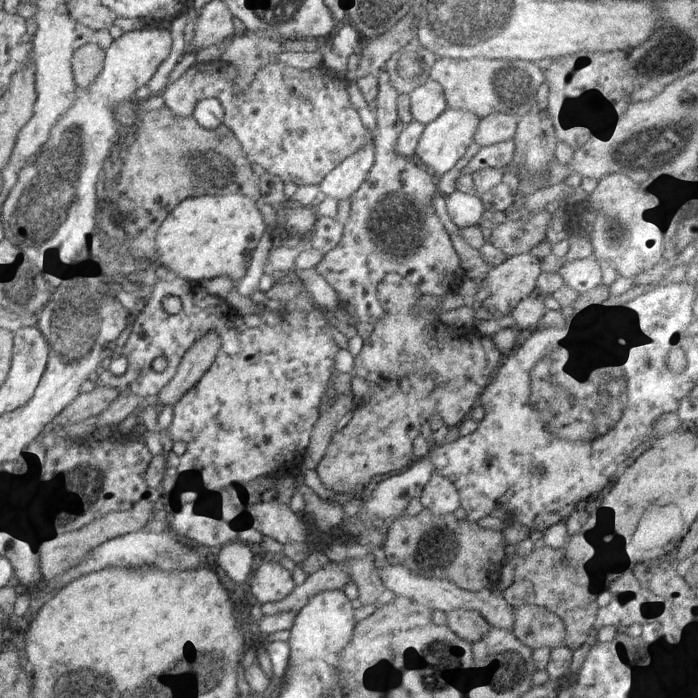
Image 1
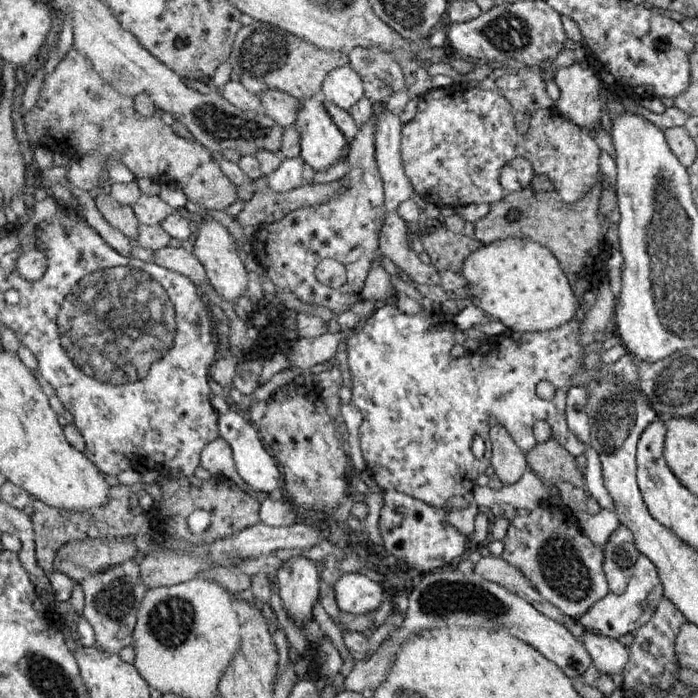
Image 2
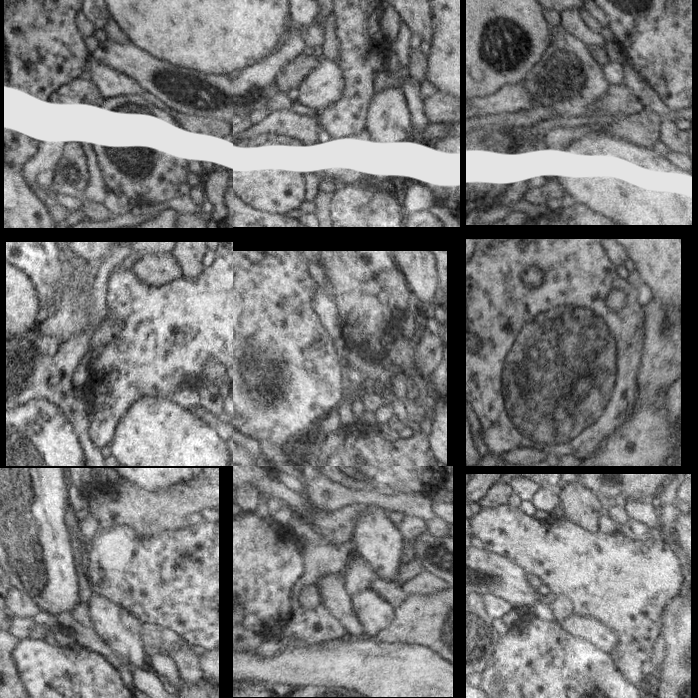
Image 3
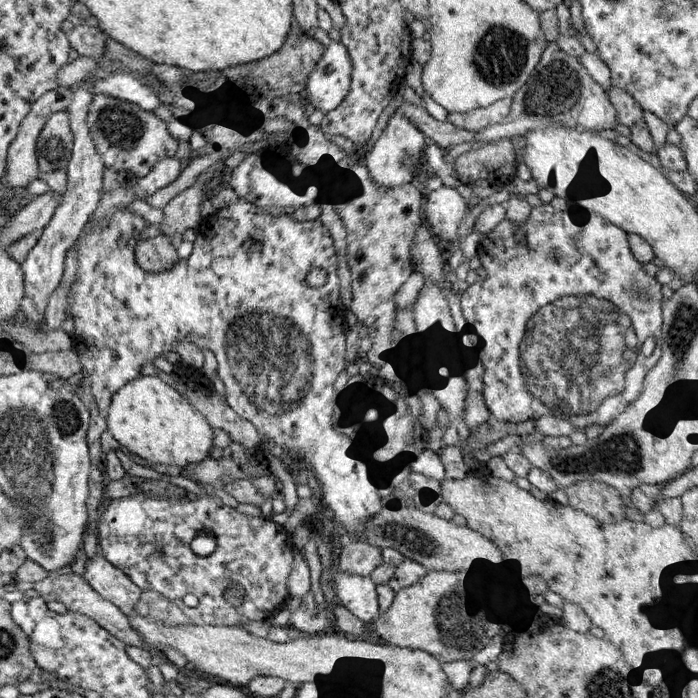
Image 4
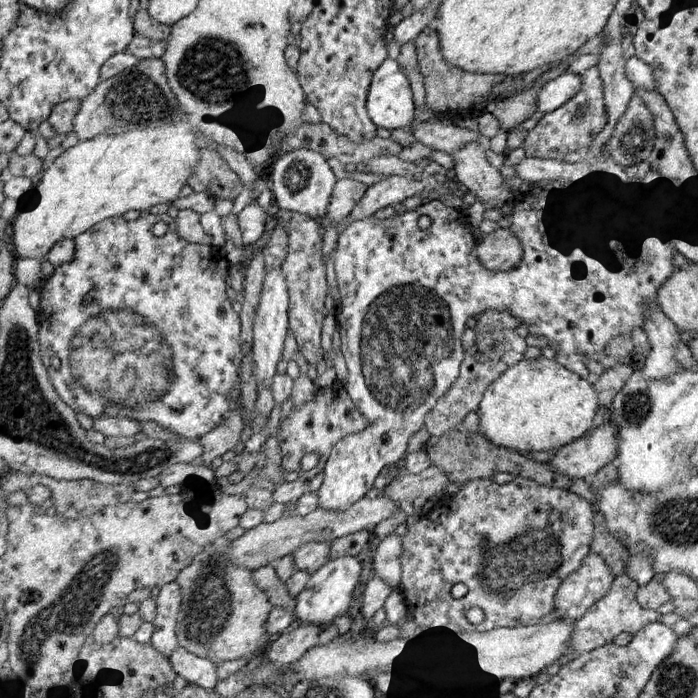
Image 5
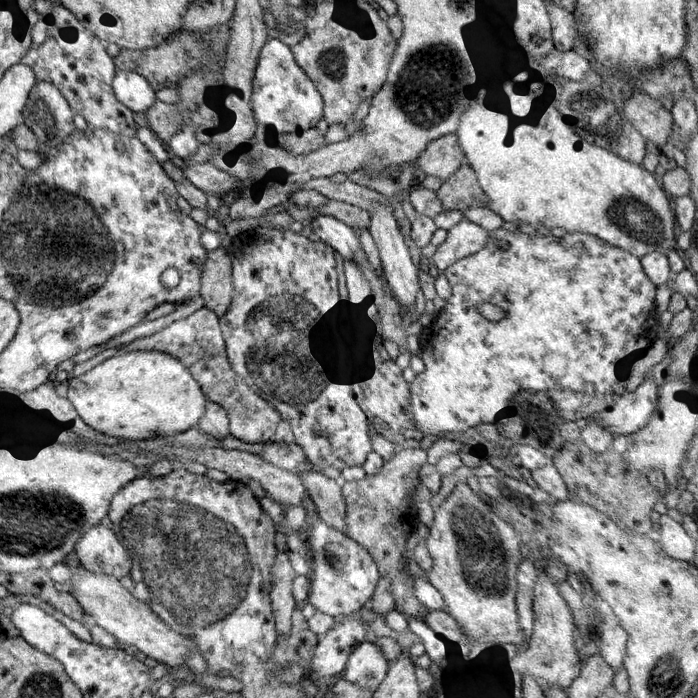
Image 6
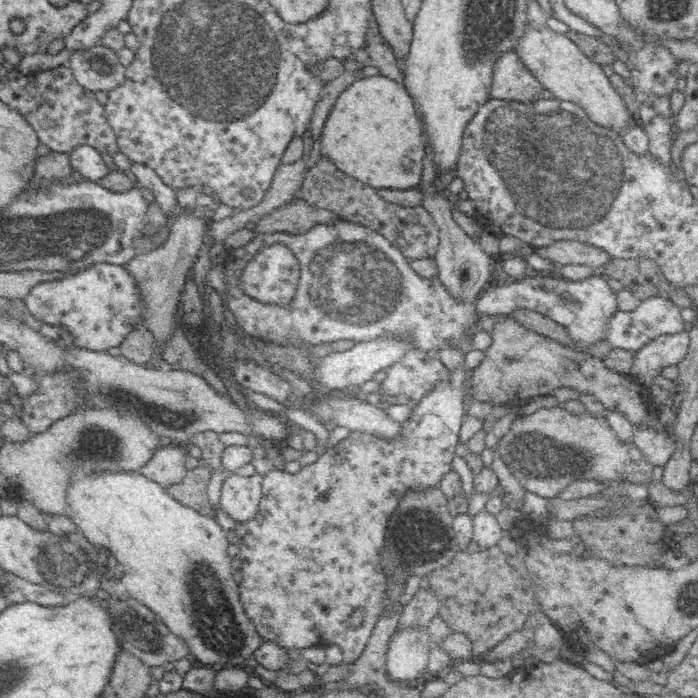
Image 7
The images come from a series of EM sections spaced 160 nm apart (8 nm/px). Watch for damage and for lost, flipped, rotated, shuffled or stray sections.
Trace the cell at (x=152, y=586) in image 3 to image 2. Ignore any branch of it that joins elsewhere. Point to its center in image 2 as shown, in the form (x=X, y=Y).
(x=453, y=149)

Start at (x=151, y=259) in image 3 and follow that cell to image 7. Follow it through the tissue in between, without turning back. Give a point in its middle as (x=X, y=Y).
(x=295, y=218)

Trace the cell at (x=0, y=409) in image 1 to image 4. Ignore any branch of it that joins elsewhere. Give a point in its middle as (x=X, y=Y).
(x=19, y=33)

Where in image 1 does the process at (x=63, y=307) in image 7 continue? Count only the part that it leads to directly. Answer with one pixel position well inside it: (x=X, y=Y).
(x=272, y=582)

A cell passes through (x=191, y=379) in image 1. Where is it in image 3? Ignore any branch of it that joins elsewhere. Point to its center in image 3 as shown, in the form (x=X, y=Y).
(x=190, y=249)

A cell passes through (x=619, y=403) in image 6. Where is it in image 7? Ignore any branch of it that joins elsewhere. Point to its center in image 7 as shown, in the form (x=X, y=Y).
(x=408, y=655)

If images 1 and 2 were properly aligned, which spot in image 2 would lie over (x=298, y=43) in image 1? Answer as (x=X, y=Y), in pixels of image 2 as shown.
(x=484, y=70)

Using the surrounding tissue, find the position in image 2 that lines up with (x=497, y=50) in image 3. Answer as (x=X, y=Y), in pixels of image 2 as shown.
(x=183, y=613)

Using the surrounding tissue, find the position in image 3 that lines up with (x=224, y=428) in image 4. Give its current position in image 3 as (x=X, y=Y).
(x=231, y=438)

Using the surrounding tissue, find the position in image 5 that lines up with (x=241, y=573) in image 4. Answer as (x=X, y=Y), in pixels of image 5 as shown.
(x=443, y=571)

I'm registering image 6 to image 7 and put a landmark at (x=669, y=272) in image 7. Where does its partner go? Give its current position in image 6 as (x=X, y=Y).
(x=299, y=668)

